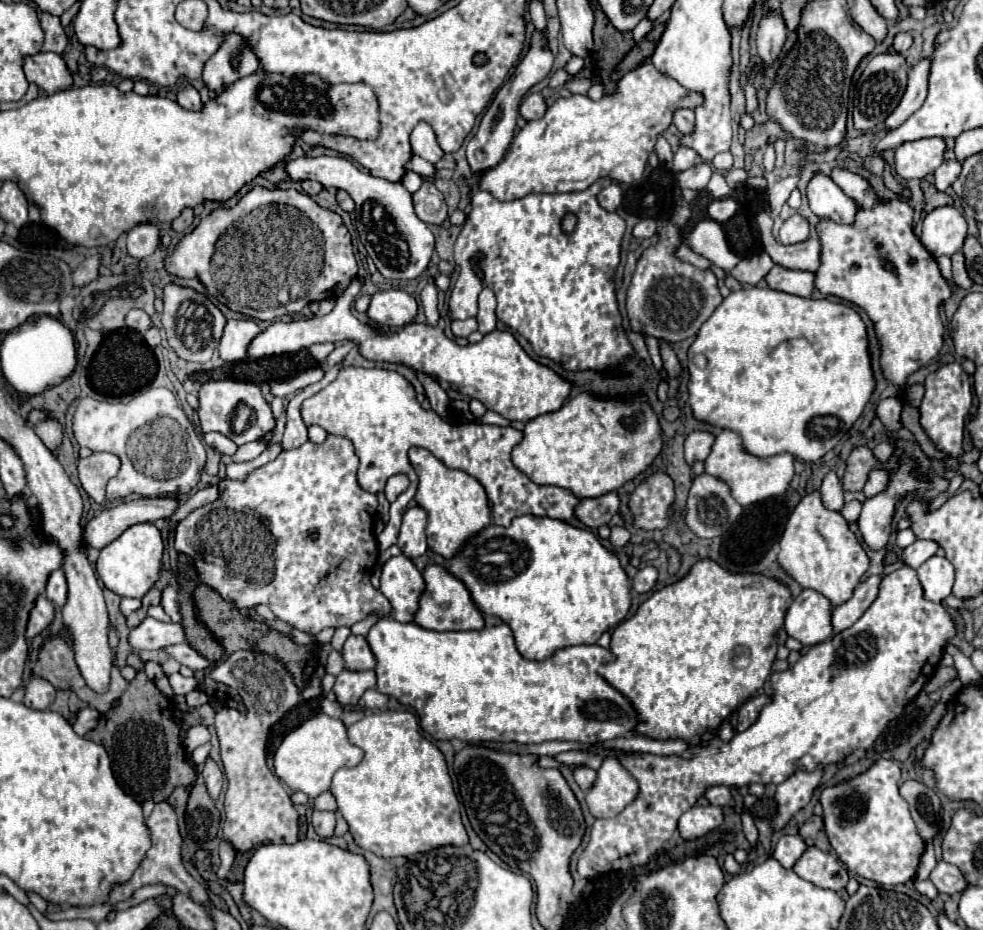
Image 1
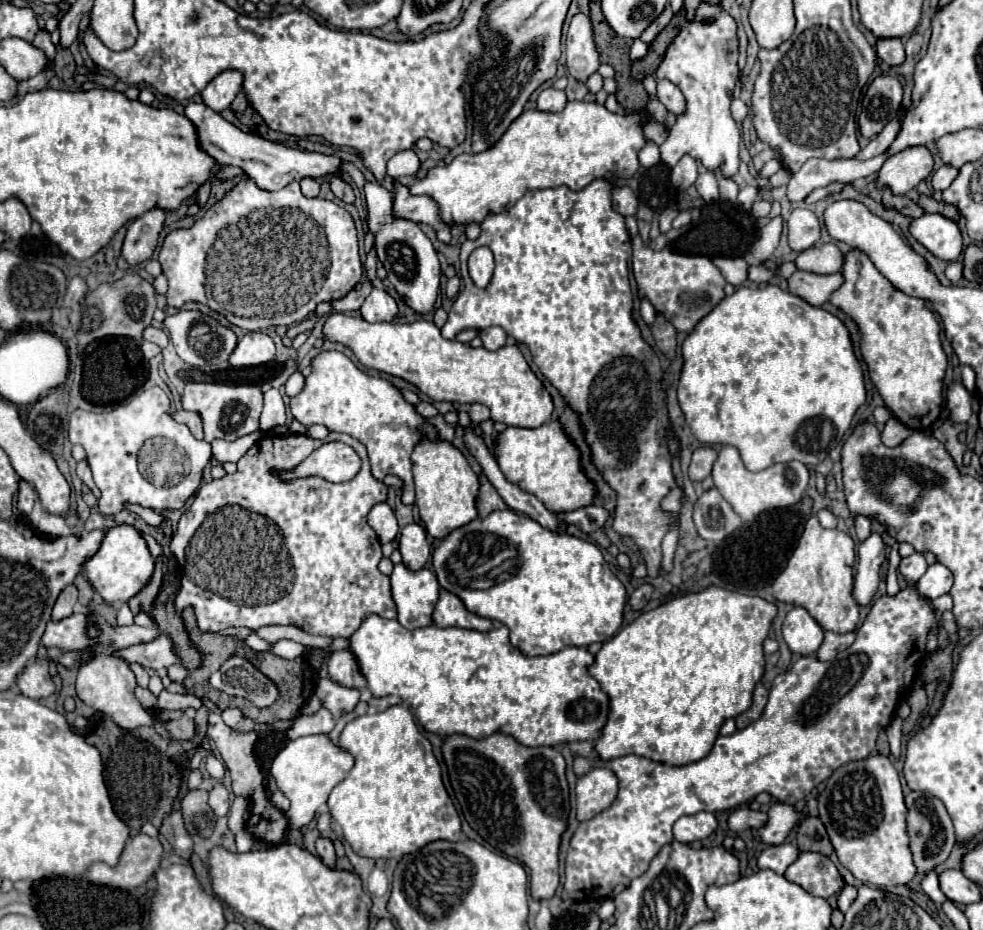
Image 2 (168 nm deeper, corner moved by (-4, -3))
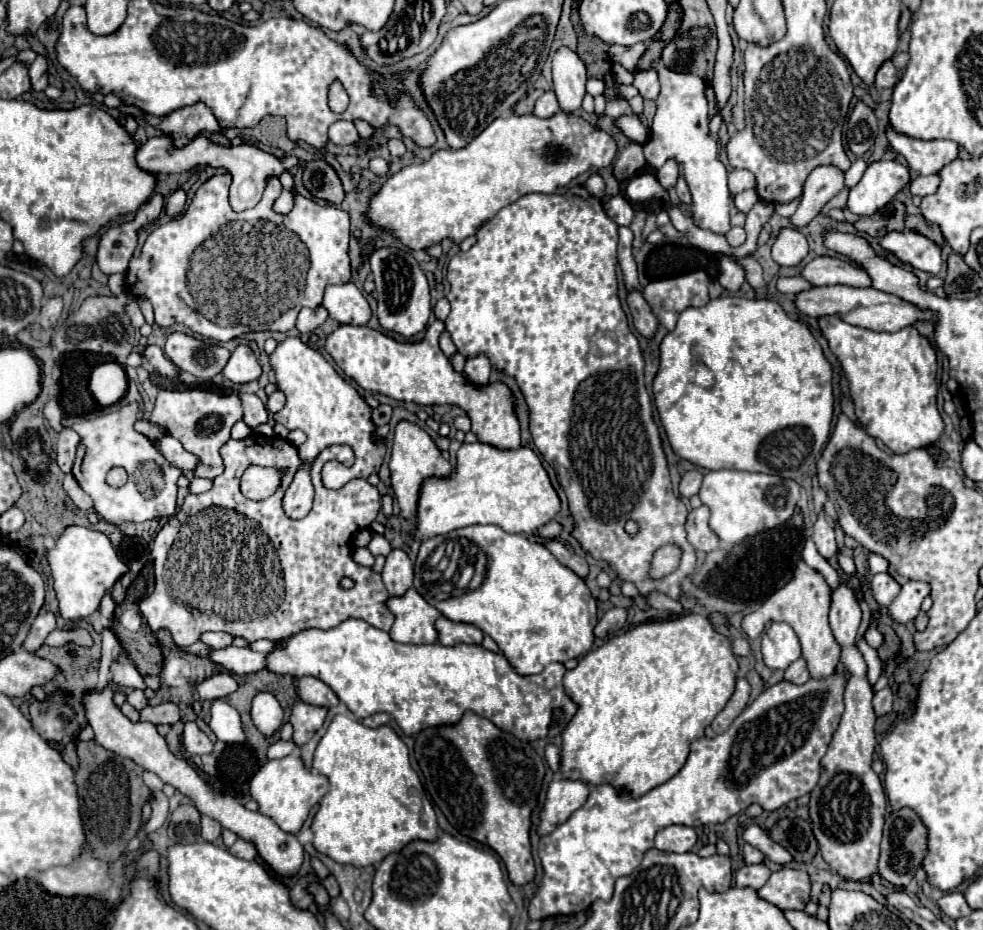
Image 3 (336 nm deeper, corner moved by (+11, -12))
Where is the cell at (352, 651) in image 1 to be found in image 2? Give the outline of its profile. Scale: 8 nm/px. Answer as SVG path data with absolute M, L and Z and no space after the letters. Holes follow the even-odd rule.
M339 650L331 654L327 662L327 674L333 682L345 688L357 688L357 690L365 688L365 678L359 672L359 664L349 650Z

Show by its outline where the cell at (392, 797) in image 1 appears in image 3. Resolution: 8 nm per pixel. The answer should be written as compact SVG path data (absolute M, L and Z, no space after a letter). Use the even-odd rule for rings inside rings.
M336 715L316 747L314 769L330 779L330 791L320 801L320 807L312 821L312 843L318 853L324 853L338 863L354 865L360 869L380 863L384 857L388 857L390 853L398 853L412 841L438 839L438 821L434 807L428 801L416 771L410 767L406 743L396 735L390 725L370 729L356 719Z

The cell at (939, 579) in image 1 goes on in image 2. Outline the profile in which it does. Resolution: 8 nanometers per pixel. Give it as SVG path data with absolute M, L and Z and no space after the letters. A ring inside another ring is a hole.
M931 564L927 568L927 572L921 576L921 580L915 584L917 592L927 598L927 600L935 600L943 594L947 594L953 586L953 574L949 568L945 568L943 564Z

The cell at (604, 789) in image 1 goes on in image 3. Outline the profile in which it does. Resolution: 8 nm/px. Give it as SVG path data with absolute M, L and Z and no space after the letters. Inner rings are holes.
M554 777L548 787L546 803L542 809L542 823L538 827L540 835L552 833L558 825L570 819L574 811L578 811L590 795L590 785L584 781L572 781L566 777Z

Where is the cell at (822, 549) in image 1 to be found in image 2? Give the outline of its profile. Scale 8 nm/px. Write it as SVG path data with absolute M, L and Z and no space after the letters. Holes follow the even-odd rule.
M811 516L805 524L805 532L787 562L787 568L773 584L775 602L805 608L823 630L829 632L853 632L859 626L859 608L851 598L853 590L853 564L855 544L847 532L837 528L825 530Z

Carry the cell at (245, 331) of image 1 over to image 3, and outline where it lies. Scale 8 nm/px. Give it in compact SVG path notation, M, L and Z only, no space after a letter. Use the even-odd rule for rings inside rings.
M238 345L232 351L226 367L222 369L222 375L232 383L256 381L260 377L260 373L262 373L262 369L258 365L258 359L256 359L254 351L246 345Z

